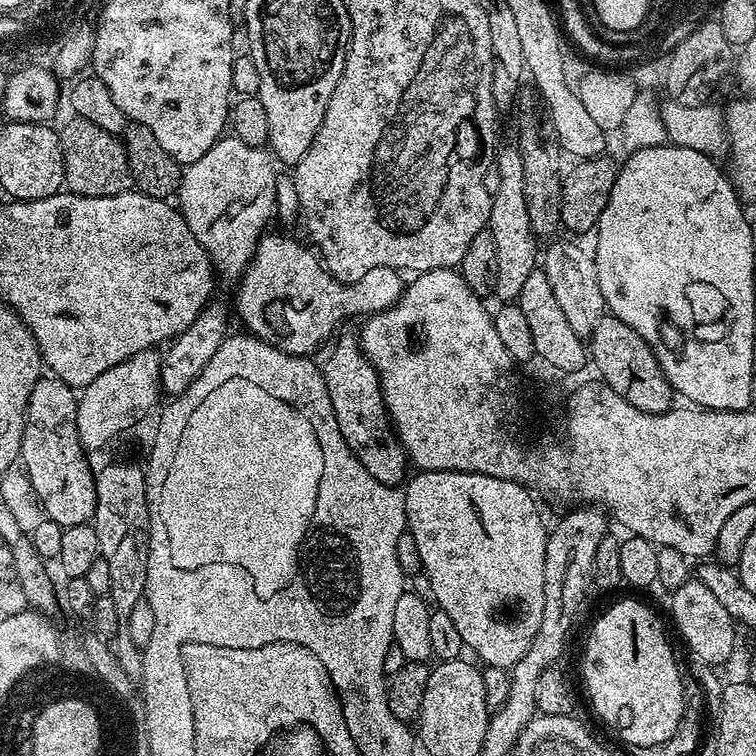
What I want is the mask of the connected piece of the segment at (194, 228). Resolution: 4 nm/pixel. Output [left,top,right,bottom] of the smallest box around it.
[178,134,278,281]

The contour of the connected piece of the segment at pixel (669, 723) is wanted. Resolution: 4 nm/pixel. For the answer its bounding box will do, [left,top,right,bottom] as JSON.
[584,600,684,749]

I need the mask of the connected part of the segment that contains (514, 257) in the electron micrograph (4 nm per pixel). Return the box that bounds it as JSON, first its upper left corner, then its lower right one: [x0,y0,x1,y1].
[487,147,538,302]

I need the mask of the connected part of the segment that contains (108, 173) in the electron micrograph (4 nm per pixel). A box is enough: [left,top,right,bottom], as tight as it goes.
[59,119,133,196]

